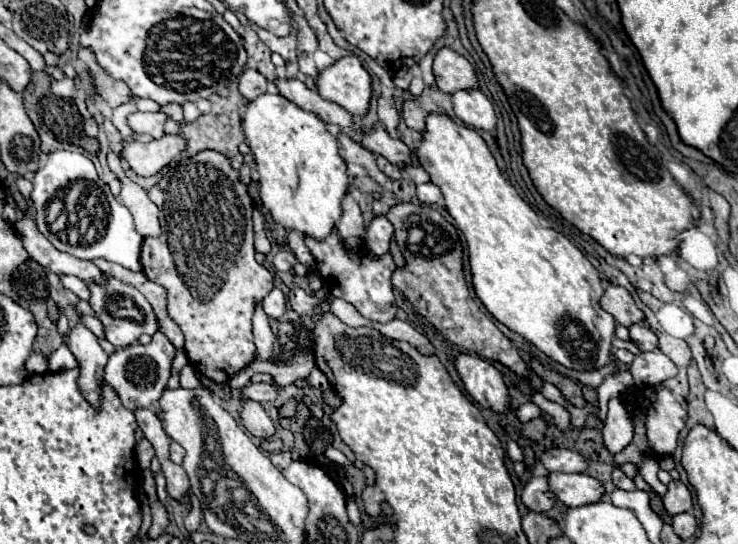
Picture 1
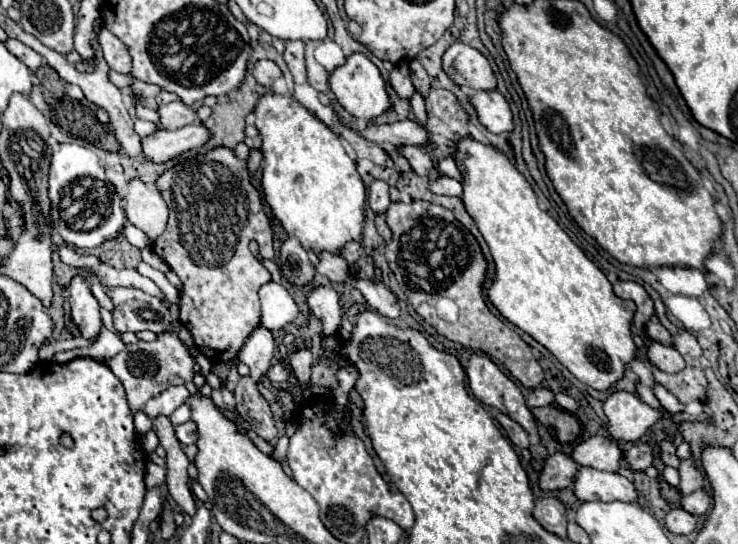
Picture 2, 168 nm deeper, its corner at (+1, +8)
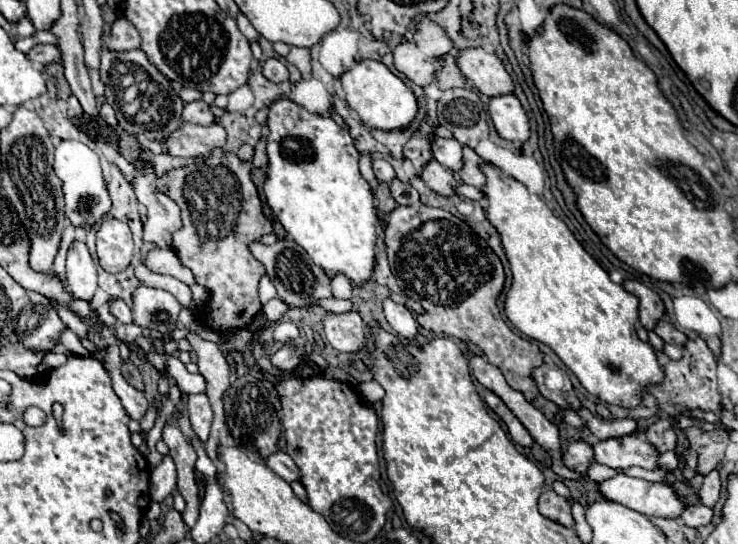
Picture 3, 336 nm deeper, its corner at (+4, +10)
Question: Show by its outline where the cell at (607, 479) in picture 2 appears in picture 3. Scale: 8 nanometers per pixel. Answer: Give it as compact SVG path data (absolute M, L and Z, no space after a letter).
M623 472L599 484L601 494L607 500L625 504L645 516L663 516L663 518L679 518L687 508L683 500L677 496L675 488L665 482L647 482L641 478L631 478Z

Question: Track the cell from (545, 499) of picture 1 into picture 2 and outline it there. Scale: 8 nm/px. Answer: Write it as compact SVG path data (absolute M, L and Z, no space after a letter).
M554 454L548 456L542 464L542 472L538 478L538 486L544 492L568 488L574 480L578 464L568 454Z

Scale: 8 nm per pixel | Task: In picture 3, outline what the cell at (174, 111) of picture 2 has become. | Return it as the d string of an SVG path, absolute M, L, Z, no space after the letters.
M197 100L197 102L191 102L185 106L183 120L201 124L201 126L211 126L211 124L215 124L215 114L211 112L209 104L205 104L203 100Z

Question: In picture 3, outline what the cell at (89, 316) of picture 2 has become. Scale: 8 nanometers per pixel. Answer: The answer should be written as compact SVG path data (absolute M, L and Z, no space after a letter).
M79 240L67 250L67 288L81 300L91 300L97 290L97 264Z

